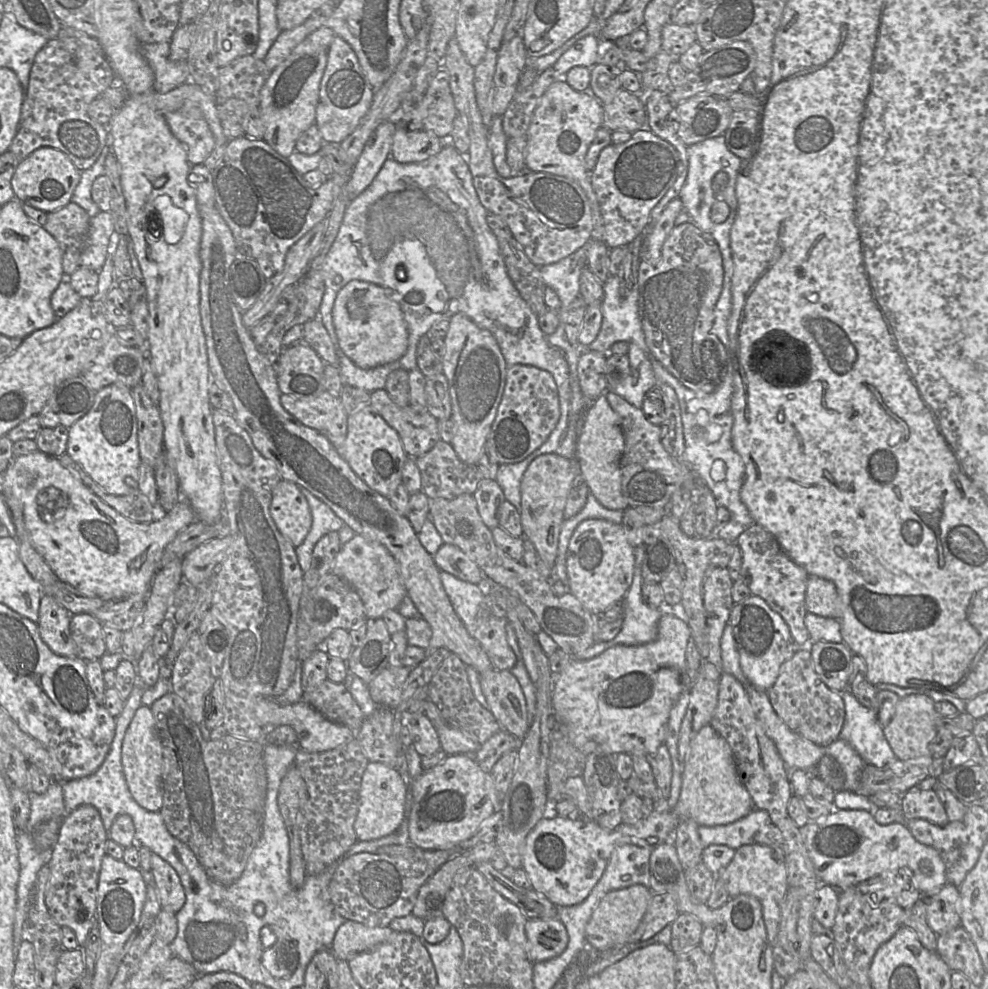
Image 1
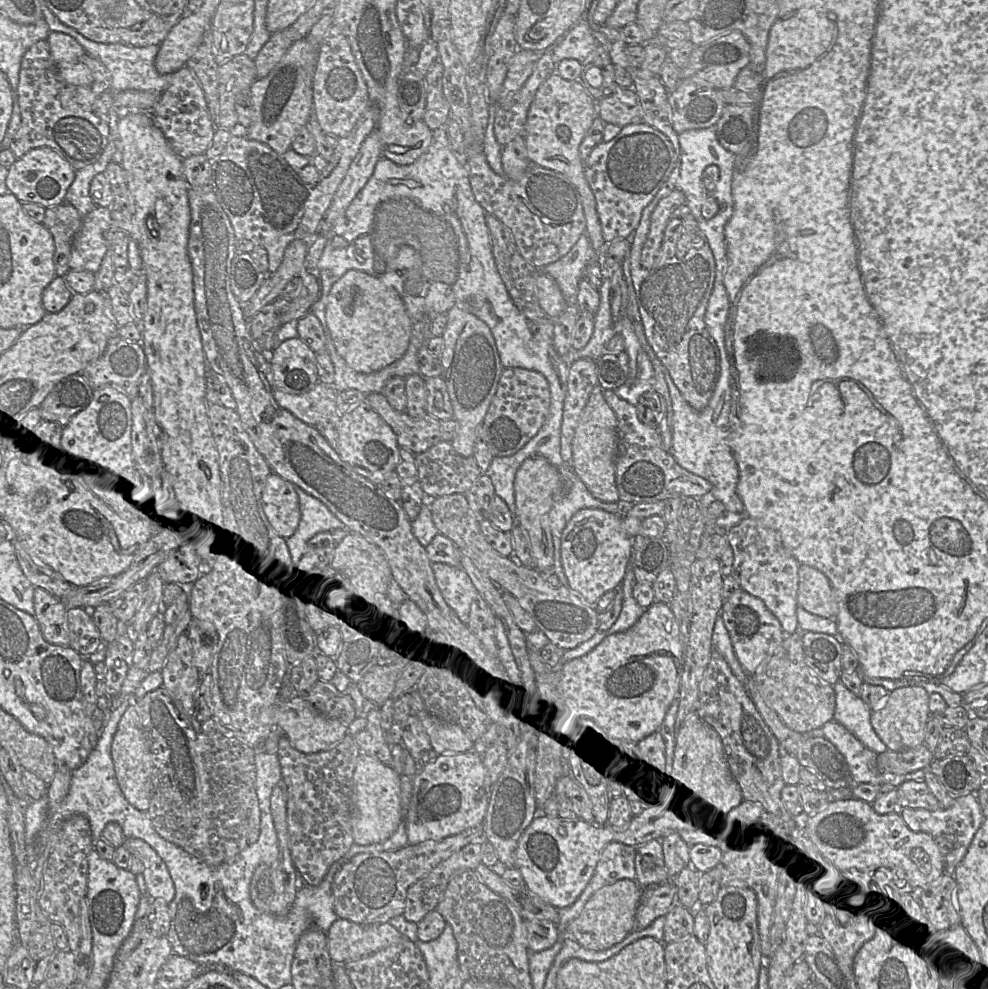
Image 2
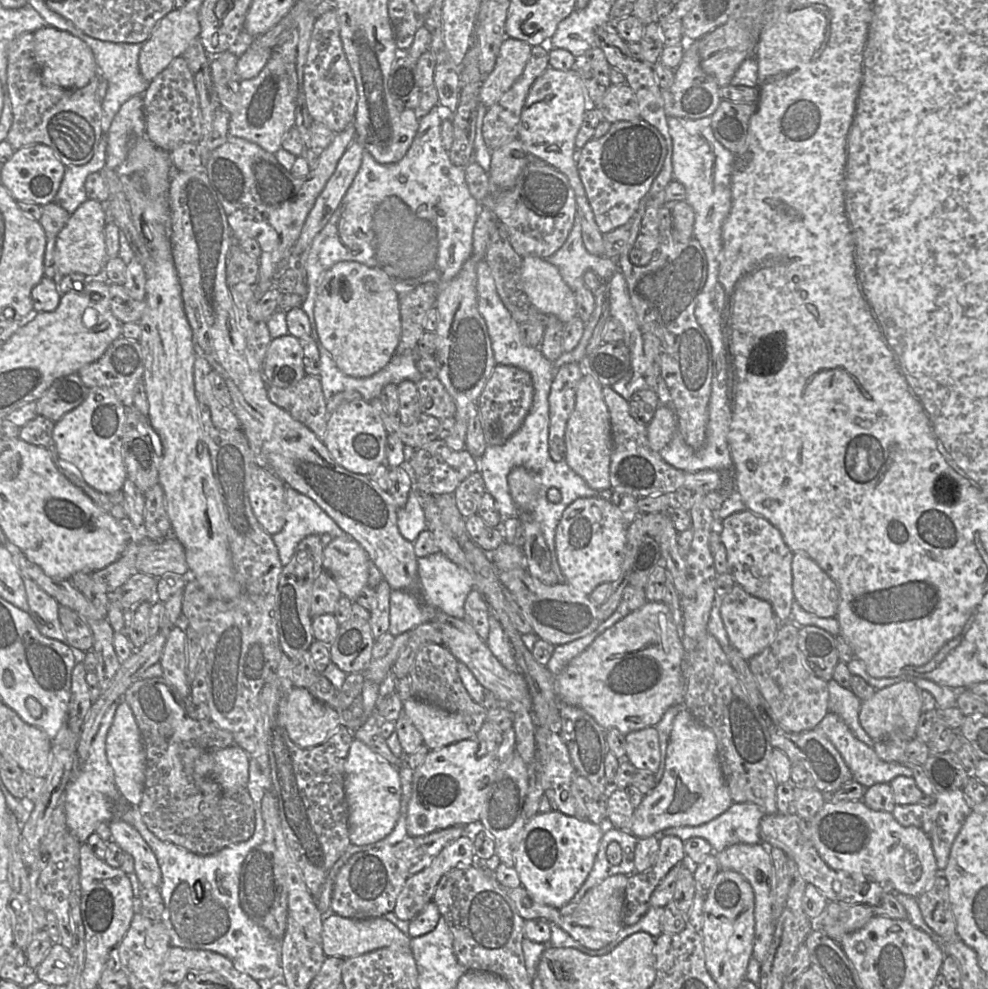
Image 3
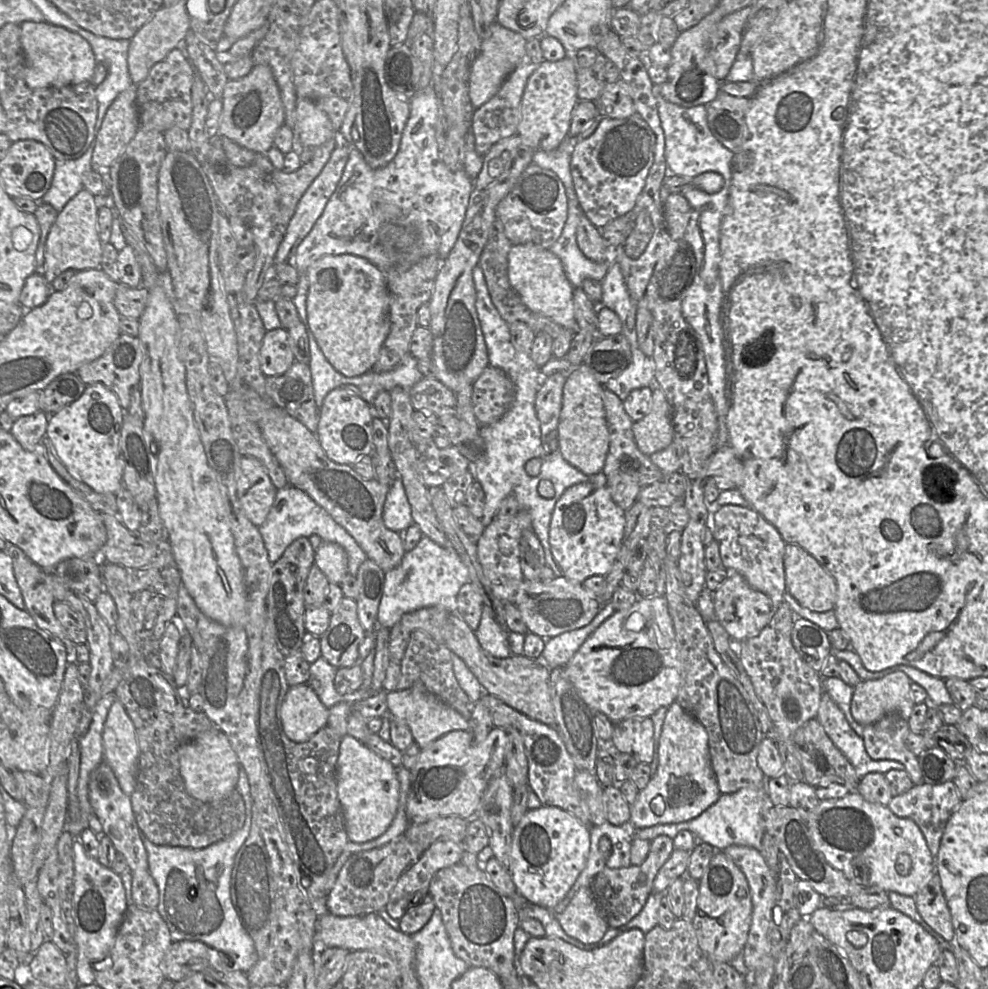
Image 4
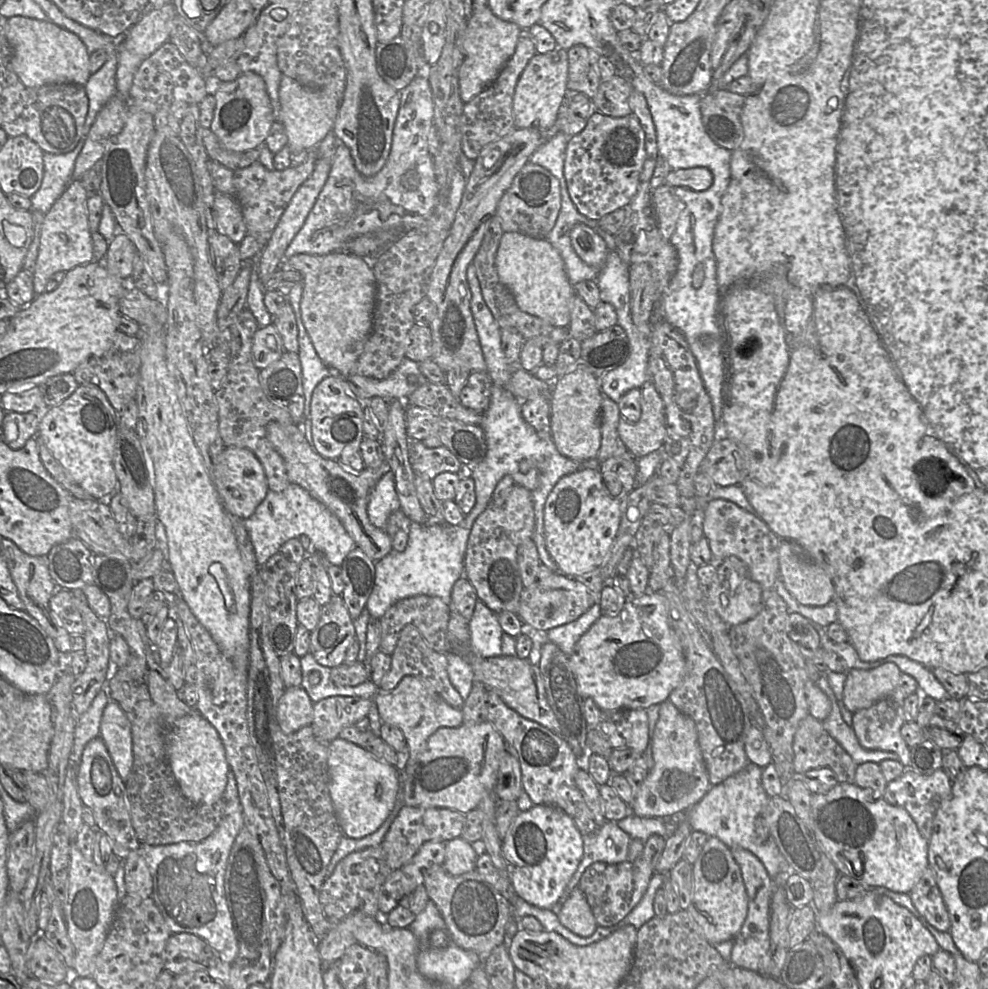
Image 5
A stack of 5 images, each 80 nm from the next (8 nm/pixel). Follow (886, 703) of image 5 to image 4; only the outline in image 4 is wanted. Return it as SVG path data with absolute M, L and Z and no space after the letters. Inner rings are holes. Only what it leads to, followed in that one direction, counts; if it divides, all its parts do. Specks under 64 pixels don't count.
M890 713L863 727L864 746L873 759L893 760L901 763L914 785L924 783L917 757L908 749L906 737L908 722L897 713Z

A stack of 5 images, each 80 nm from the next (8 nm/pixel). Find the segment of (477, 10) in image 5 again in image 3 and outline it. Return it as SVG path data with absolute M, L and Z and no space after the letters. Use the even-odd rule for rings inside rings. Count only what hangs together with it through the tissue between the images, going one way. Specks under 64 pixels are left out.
M508 37L502 43L496 64L480 88L480 102L491 107L512 87L523 73L531 56L531 46L526 42Z

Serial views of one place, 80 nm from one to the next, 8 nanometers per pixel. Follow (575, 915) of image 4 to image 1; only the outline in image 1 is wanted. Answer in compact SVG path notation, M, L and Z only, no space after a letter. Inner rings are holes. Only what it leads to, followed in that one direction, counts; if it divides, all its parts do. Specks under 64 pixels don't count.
M641 884L608 892L586 925L585 937L588 948L605 951L625 944L643 919L652 896L652 891Z

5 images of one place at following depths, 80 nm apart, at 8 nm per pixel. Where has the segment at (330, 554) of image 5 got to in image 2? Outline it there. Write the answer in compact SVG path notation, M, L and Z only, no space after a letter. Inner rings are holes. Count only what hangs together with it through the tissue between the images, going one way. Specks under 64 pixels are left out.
M295 486L300 504L300 522L294 534L285 540L289 554L297 562L305 544L319 532L344 528L343 523L319 499Z

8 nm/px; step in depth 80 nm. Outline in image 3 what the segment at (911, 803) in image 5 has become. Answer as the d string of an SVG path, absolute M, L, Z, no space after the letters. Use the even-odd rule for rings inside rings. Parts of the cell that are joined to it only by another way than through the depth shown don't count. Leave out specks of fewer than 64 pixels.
M957 789L947 792L937 791L931 796L924 795L916 804L896 804L892 814L902 826L918 827L928 836L932 844L938 871L942 874L947 866L953 842L971 811L972 808L966 800L965 794L961 789Z

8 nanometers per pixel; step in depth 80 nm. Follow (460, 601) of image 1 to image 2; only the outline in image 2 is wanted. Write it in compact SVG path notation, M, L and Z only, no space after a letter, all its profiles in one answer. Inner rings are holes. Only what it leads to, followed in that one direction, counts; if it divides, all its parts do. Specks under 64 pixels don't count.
M434 562L430 565L445 602L460 621L467 625L471 603L477 595L480 595L469 576L460 567L440 562Z

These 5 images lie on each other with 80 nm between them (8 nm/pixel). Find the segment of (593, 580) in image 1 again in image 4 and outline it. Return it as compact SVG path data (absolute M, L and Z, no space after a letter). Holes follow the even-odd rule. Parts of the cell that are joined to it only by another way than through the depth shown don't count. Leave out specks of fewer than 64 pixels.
M581 482L567 488L556 502L549 529L551 552L563 576L578 584L591 576L605 577L621 549L625 523L625 511L614 502L607 487L595 487L591 482Z

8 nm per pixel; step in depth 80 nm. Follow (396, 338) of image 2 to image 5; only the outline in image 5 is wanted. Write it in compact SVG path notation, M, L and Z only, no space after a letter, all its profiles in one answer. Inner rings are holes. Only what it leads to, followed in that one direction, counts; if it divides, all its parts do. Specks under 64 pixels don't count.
M332 252L326 255L285 255L282 265L291 265L302 274L303 294L300 303L301 318L313 346L321 360L341 376L355 375L355 364L364 341L371 332L375 305L376 283L371 264L348 252Z

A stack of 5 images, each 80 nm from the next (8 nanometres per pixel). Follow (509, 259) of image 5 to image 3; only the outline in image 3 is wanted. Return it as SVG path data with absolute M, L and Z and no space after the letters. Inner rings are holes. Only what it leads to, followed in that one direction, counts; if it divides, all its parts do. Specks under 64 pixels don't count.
M522 259L522 288L531 303L542 313L564 324L577 317L574 292L565 284L558 269L546 259Z

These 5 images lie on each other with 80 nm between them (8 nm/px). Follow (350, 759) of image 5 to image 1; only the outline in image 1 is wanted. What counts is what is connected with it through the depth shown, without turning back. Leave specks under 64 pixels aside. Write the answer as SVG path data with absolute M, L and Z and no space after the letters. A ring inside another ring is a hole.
M369 762L362 777L354 829L359 841L377 840L395 832L404 819L407 782L401 773L381 762Z

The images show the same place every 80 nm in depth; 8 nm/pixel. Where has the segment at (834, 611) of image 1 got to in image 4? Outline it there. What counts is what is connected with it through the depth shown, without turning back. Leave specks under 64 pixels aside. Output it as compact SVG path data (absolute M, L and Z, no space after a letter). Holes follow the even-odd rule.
M786 543L784 569L787 591L802 607L815 612L835 610L836 582L807 551Z

